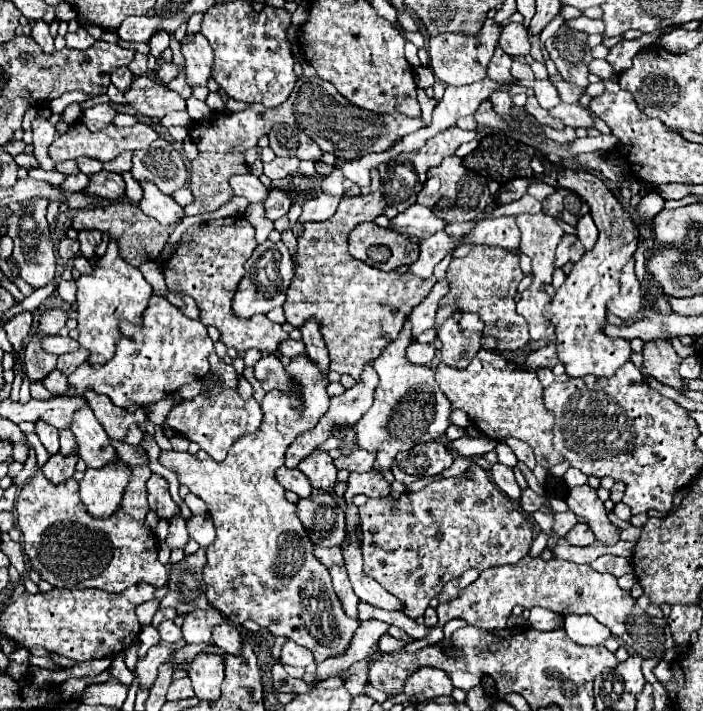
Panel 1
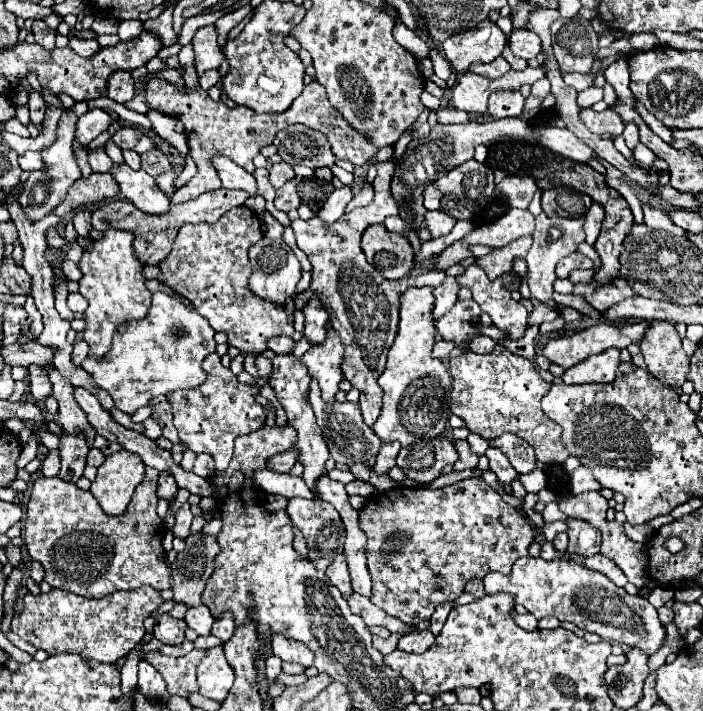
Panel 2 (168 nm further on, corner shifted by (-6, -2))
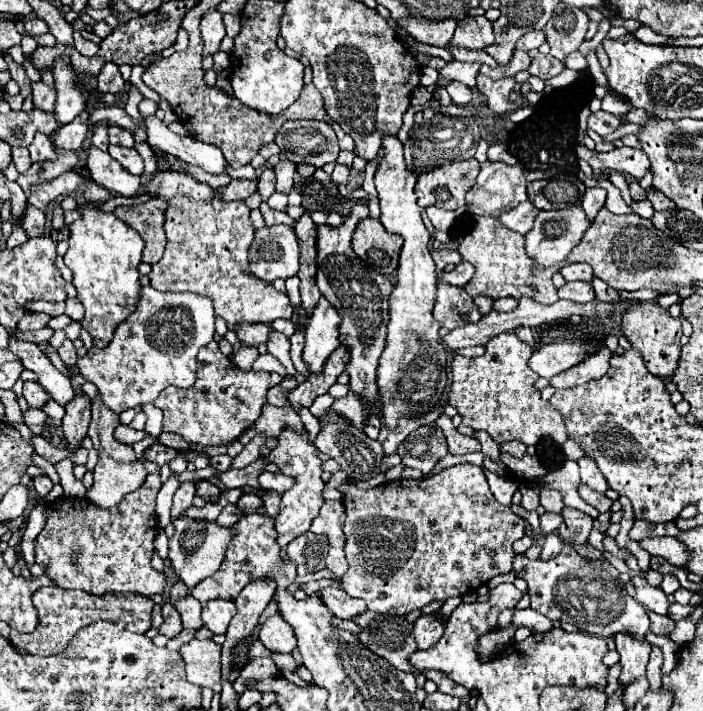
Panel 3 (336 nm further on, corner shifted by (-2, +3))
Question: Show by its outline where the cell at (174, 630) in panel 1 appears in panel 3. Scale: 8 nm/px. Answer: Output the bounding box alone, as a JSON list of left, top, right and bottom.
[159,603,181,637]

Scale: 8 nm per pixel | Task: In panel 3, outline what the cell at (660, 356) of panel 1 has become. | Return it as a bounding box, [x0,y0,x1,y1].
[621,301,681,379]

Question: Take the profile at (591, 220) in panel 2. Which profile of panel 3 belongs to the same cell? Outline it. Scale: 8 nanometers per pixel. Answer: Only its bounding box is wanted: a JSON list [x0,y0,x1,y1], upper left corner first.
[581,187,607,221]

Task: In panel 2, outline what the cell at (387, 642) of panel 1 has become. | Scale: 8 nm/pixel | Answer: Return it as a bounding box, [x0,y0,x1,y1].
[397,630,435,654]

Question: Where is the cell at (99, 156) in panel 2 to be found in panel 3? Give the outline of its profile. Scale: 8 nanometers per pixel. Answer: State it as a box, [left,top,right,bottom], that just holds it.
[91,121,109,151]

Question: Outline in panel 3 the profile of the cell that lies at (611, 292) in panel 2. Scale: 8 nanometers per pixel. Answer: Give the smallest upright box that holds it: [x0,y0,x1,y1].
[557,281,595,303]

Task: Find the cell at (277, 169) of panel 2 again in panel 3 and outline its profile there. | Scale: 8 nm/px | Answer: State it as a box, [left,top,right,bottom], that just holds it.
[257,167,275,201]

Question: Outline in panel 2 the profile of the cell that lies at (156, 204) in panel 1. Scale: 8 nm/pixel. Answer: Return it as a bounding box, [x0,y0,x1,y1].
[113,164,171,214]

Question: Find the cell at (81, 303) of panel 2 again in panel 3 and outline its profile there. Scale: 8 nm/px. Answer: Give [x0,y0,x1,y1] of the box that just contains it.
[65,299,83,321]

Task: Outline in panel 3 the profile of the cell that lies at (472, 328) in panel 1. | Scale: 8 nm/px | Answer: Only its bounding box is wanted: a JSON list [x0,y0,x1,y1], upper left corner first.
[433,279,481,329]

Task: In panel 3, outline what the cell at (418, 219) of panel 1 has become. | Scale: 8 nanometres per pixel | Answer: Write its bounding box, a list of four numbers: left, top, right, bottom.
[427,207,455,231]

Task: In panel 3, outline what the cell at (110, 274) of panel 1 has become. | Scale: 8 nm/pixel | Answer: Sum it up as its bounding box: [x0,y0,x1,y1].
[63,205,143,347]

